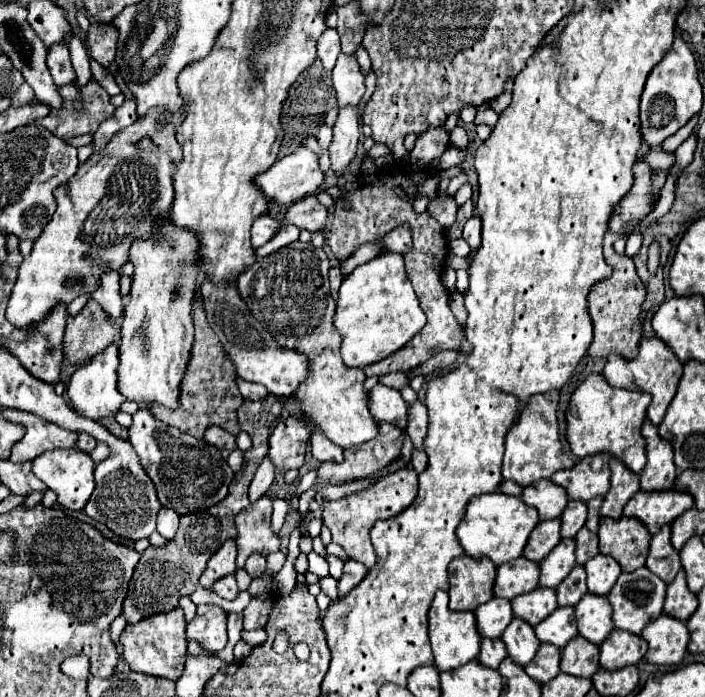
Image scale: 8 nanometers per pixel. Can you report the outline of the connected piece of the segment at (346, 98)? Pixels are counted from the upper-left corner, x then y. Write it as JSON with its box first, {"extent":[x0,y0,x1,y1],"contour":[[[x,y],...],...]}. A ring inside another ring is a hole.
{"extent":[332,55,366,107],"contour":[[[338,55],[338,61],[332,71],[332,83],[338,99],[338,107],[346,105],[358,105],[366,87],[364,87],[364,75],[360,73],[360,67],[356,63],[356,57],[352,55]]]}

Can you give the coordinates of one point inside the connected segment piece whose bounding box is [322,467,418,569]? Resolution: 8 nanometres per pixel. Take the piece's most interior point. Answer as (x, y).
(350, 519)

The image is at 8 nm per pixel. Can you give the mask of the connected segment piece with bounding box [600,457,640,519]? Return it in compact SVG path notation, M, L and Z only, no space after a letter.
M612 457L610 461L610 471L612 471L610 491L604 497L600 515L618 519L622 517L622 509L630 501L630 497L640 491L640 485L638 485L638 475L630 473L630 469L626 469L616 457Z

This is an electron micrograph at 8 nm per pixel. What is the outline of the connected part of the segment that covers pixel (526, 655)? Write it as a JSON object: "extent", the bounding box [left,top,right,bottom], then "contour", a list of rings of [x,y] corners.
{"extent":[500,617,540,667],"contour":[[[514,617],[510,621],[510,625],[500,635],[500,639],[506,645],[508,657],[522,667],[536,655],[536,651],[540,647],[540,641],[534,637],[534,629],[518,617]]]}

